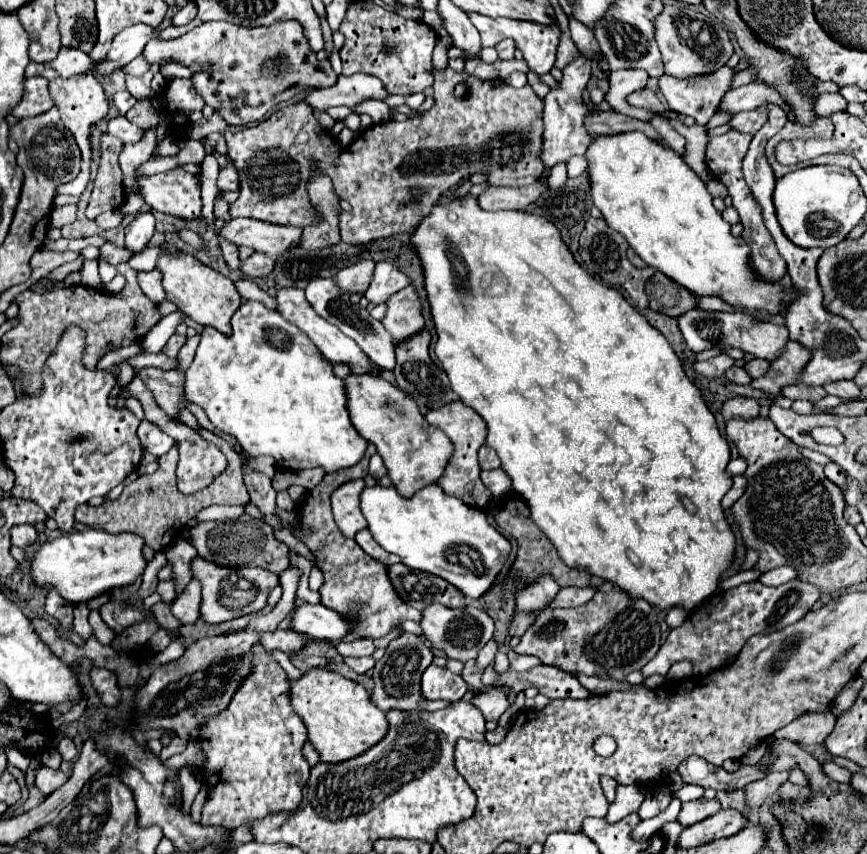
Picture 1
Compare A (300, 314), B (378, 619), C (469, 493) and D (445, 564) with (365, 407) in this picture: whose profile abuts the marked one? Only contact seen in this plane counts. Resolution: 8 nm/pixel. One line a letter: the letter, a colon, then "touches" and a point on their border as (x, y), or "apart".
A: touches (365, 373)
B: touches (373, 444)
C: touches (448, 439)
D: touches (414, 492)

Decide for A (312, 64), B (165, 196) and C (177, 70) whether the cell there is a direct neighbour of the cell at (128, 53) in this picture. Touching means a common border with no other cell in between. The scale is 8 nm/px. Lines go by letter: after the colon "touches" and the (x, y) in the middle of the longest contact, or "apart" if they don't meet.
A: touches (146, 44)
B: apart
C: apart

